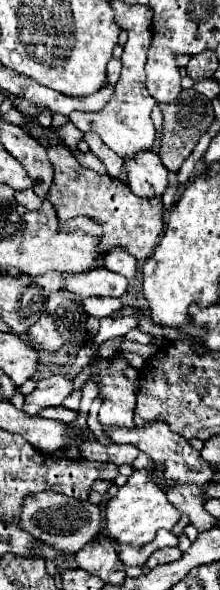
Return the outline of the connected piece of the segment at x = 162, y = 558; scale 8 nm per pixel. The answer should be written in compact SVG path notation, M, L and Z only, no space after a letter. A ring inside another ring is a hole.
M164 547L164 549L158 549L154 551L154 555L148 559L148 569L154 569L156 565L162 565L162 563L172 563L176 559L182 557L182 551L178 547Z

